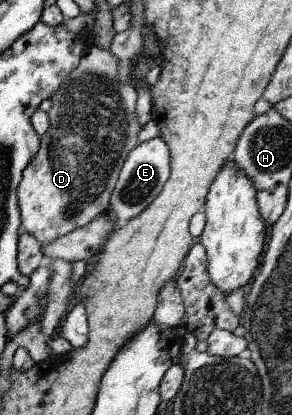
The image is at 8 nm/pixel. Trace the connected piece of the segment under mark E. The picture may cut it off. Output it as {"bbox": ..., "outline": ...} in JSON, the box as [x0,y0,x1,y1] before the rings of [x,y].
{"bbox":[109,135,170,221],"outline":[[[161,135],[137,145],[129,153],[119,172],[110,197],[109,210],[113,210],[115,217],[123,221],[137,217],[161,193],[170,174],[170,149]]]}

